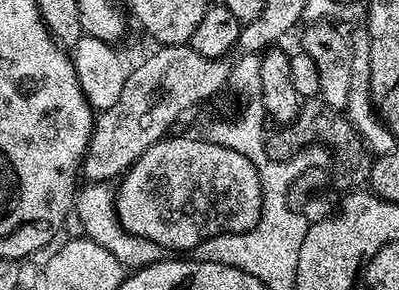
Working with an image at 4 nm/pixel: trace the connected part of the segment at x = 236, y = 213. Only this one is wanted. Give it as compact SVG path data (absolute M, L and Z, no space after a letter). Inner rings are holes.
M165 136L122 174L116 186L114 203L120 224L144 240L161 246L166 252L193 252L201 242L221 234L239 234L250 230L262 219L264 185L259 167L248 156L232 152L220 144L198 138L172 138Z

